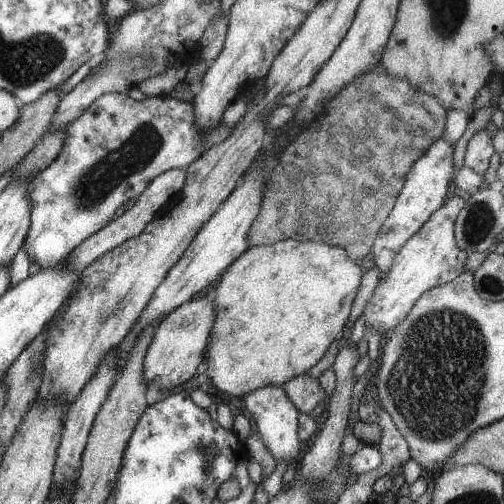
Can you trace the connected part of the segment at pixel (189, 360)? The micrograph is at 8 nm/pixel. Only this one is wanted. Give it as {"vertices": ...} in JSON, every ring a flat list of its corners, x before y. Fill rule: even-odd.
{"vertices":[[204,290,191,301,167,314,155,328,154,336,147,348,143,377,149,386,154,384,159,390,172,390,196,374,196,368,205,360,205,350,216,320,215,292]]}

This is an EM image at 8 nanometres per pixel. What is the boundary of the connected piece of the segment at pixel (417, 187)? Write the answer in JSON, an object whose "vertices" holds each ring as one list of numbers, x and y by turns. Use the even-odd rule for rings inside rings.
{"vertices":[[444,136,437,138,430,145,430,148,425,150,425,153,418,160,413,162,410,170,406,173,404,186,399,192,394,208,386,217,371,248,380,276,385,276,391,266,392,259,399,249,422,228,424,222,445,201,444,198,448,194,450,180,453,180,452,154,454,154,454,148,455,146]]}

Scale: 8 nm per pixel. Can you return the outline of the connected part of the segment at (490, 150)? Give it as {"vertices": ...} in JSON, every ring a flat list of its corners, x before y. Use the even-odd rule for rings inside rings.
{"vertices":[[487,127,470,138,463,161,464,166,485,174,491,156,496,152,493,145,494,134,495,130]]}

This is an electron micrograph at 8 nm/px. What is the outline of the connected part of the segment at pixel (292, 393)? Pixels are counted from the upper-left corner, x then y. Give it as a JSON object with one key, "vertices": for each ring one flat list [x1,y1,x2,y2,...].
{"vertices":[[308,373,295,376,282,386,300,413,310,414,326,397,319,379,310,377]]}

